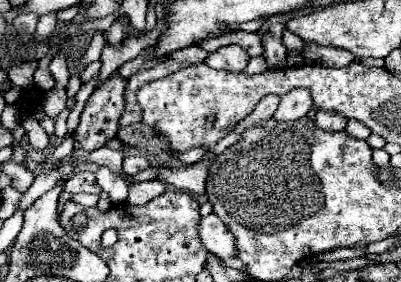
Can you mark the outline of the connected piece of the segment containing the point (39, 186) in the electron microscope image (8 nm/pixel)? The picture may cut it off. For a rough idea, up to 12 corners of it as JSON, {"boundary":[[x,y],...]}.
{"boundary":[[58,170],[36,176],[24,192],[20,208],[28,210],[42,194],[58,182]]}

